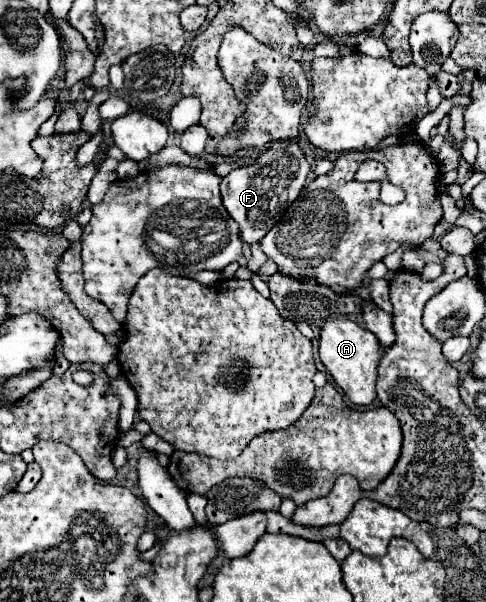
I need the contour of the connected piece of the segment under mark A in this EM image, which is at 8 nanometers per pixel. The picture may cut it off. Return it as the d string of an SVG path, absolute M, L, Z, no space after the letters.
M344 316L326 320L322 330L320 330L318 352L320 352L322 364L326 366L326 370L334 378L334 382L350 398L352 404L368 406L374 402L374 398L376 398L374 386L376 386L376 376L378 376L378 364L380 364L380 356L384 350L382 350L380 342L376 340L376 336L368 328L348 320Z

